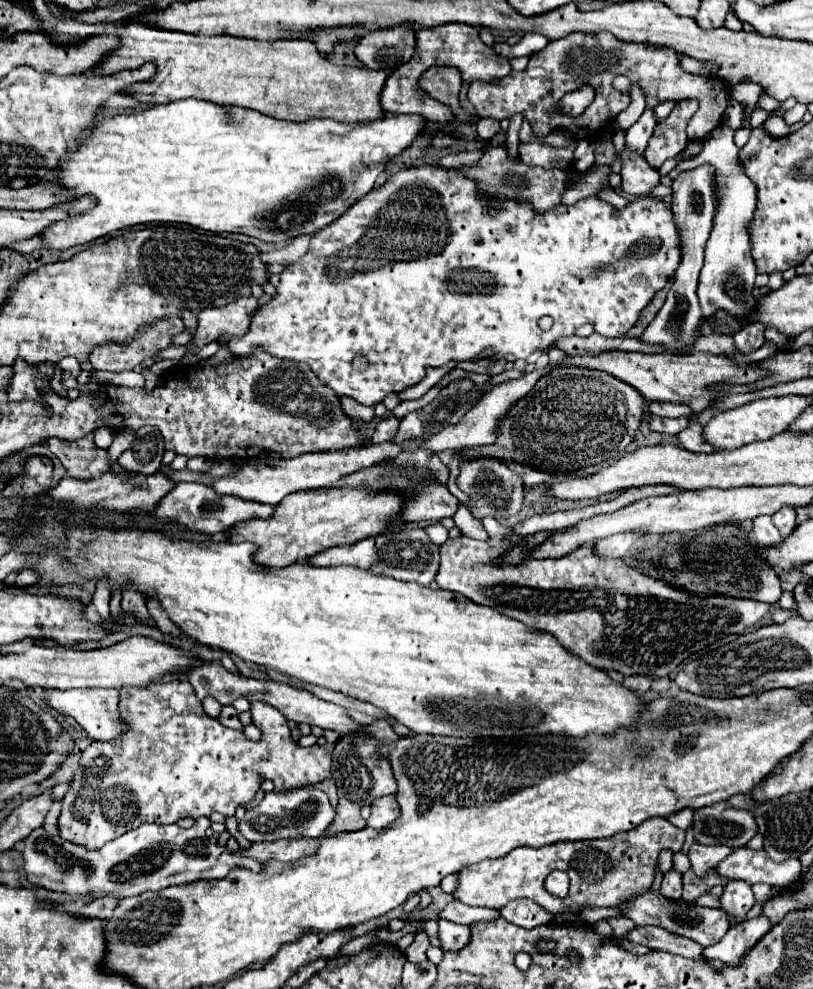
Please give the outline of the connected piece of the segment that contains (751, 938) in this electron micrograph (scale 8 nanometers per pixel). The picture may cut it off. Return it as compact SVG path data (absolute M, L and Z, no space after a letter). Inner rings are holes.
M759 915L753 919L747 919L743 923L733 925L727 935L711 945L703 949L703 957L705 959L721 959L727 965L737 965L741 961L741 957L771 929L771 919Z

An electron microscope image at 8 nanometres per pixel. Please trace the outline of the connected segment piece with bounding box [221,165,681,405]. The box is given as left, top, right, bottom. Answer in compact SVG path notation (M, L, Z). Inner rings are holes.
M417 167L417 169L403 169L397 175L391 177L379 191L367 193L363 199L359 199L353 207L349 207L339 219L317 231L311 239L307 255L285 267L281 273L281 283L277 287L277 297L271 299L267 305L259 307L255 317L251 319L249 333L243 337L229 337L223 335L221 341L225 347L235 355L251 355L257 347L265 349L267 353L275 355L277 359L291 359L291 361L303 361L315 371L315 375L321 379L321 383L327 383L337 395L349 395L355 401L363 405L377 405L383 401L385 395L397 393L407 389L409 385L419 383L429 367L443 367L445 363L475 363L479 359L479 353L485 349L493 349L495 355L515 355L517 359L527 359L533 351L545 351L553 347L559 339L575 335L575 331L591 323L595 331L603 337L621 337L625 335L639 319L643 307L651 301L651 297L665 287L665 283L673 277L677 265L679 265L679 235L675 231L675 223L671 219L671 209L661 199L655 197L641 197L633 203L629 203L625 209L615 209L607 205L605 201L597 197L581 199L575 205L559 205L545 215L539 215L531 209L529 203L515 203L511 199L501 199L497 203L499 215L489 217L487 215L485 199L477 195L475 181L463 177L457 169L441 169L441 167ZM549 315L553 317L551 331L539 331L537 321ZM355 355L369 357L369 369L363 373L357 373L351 369L351 361Z

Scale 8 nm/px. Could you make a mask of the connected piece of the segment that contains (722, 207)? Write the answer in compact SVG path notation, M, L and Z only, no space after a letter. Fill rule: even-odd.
M727 125L717 127L703 143L703 149L697 157L683 161L675 167L675 175L696 166L711 163L715 167L715 217L713 229L705 247L705 265L699 275L699 303L703 317L711 317L717 309L727 311L733 317L745 317L755 307L753 287L755 287L755 263L751 259L751 235L749 223L757 207L757 187L747 177L745 167L739 159L739 147L733 141L733 129Z

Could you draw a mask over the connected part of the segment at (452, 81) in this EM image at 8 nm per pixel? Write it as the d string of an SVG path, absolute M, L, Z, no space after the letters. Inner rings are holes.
M429 67L421 77L419 77L419 87L429 93L433 99L449 105L453 113L459 119L469 119L469 115L461 113L459 109L459 89L463 85L463 79L459 75L459 69L455 67Z

